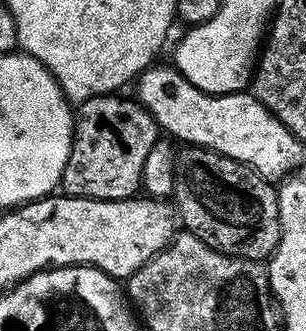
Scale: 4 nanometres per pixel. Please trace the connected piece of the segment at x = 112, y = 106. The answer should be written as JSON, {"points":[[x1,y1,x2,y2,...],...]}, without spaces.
{"points":[[120,94,95,96,83,101,79,108,74,116,72,153,64,168,63,191,91,200,135,197,142,188,146,158,162,136,156,119,135,99,123,100]]}

